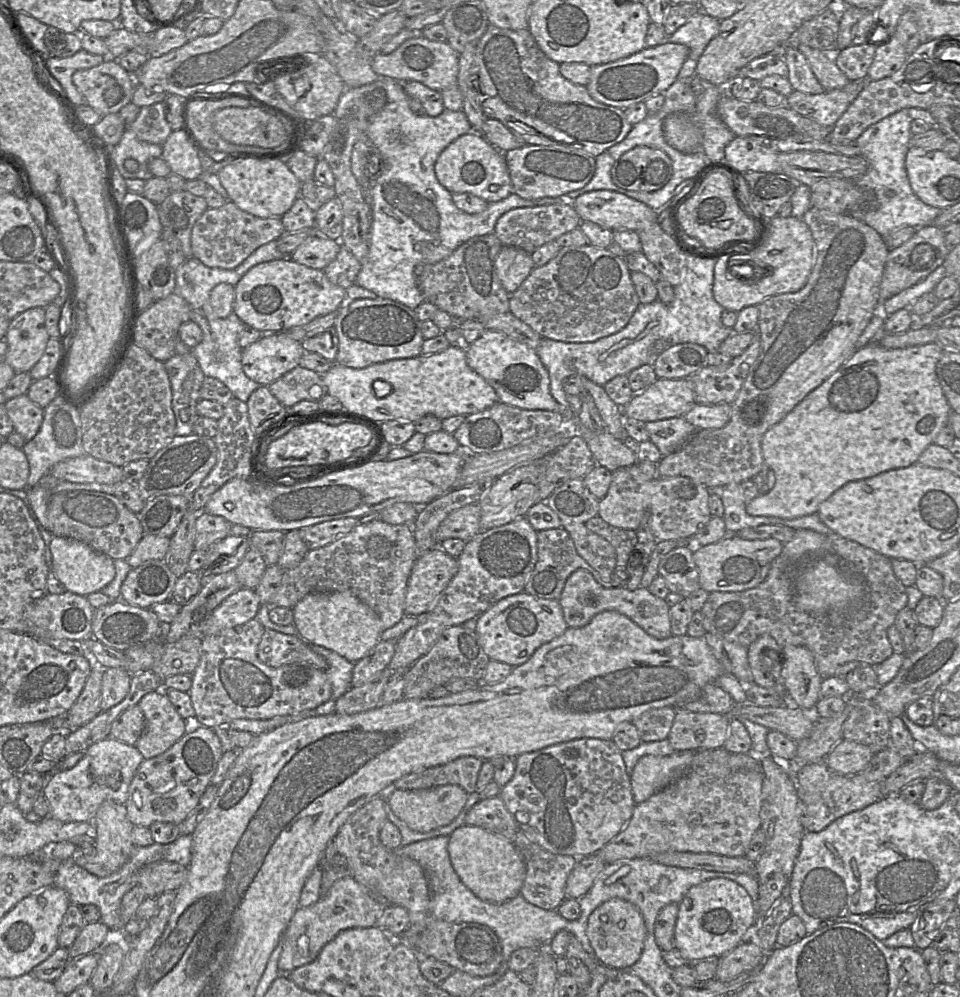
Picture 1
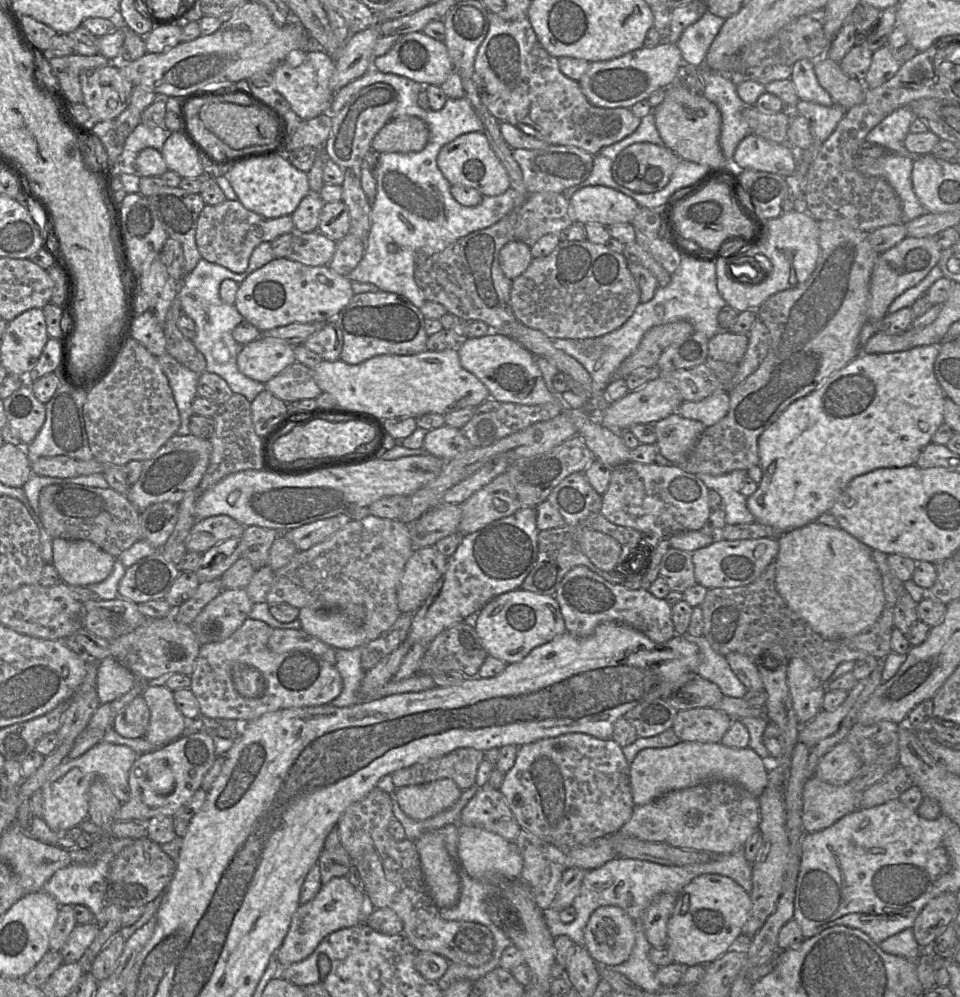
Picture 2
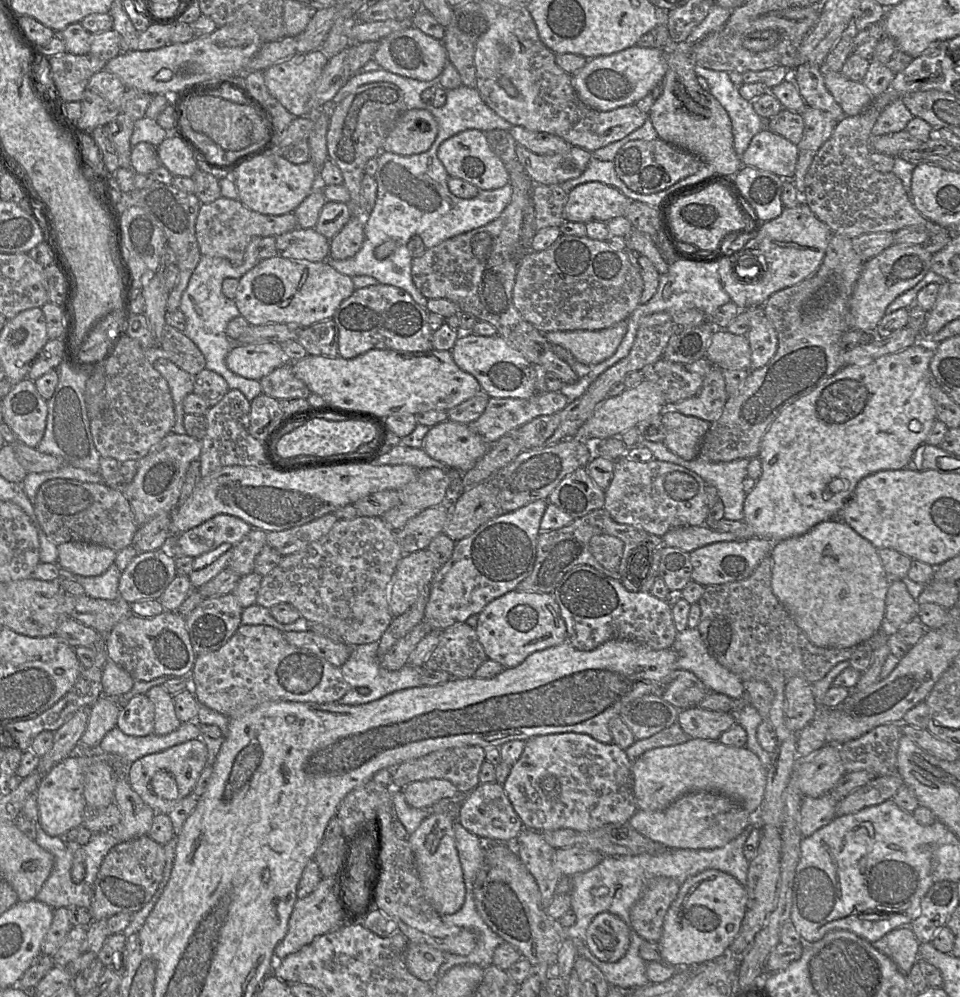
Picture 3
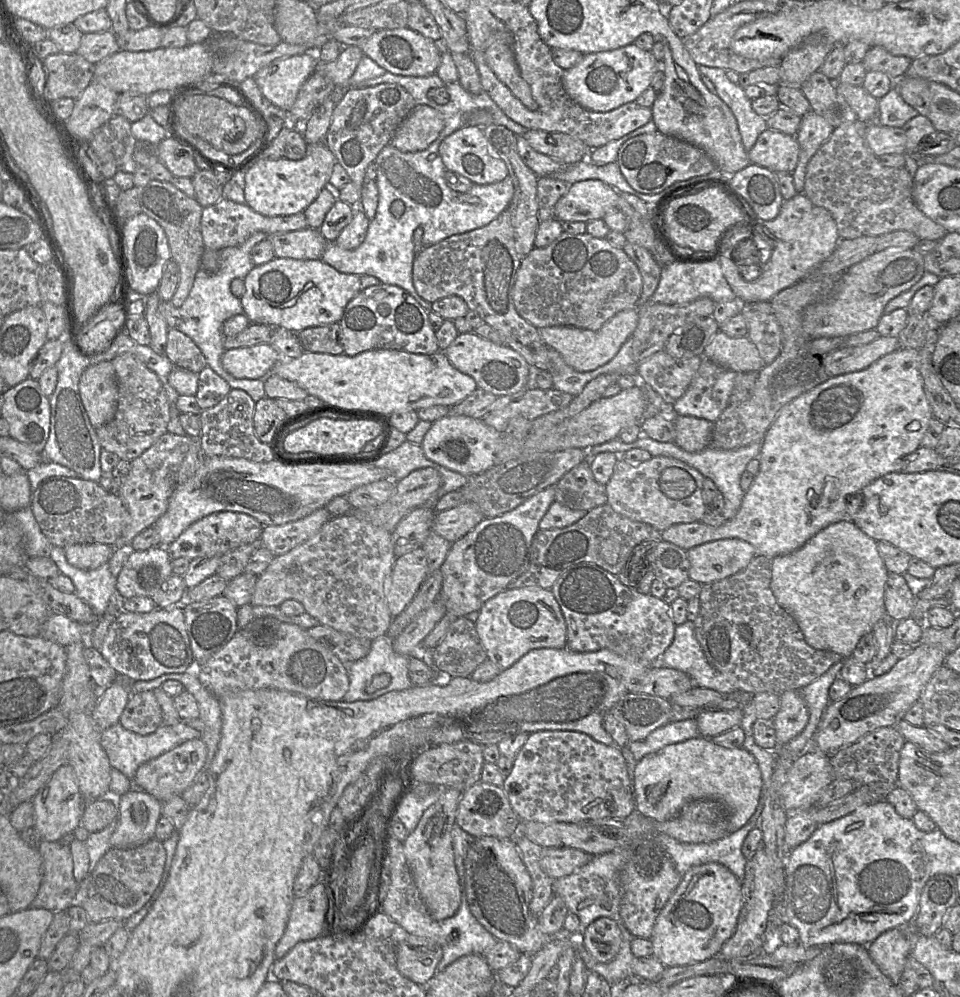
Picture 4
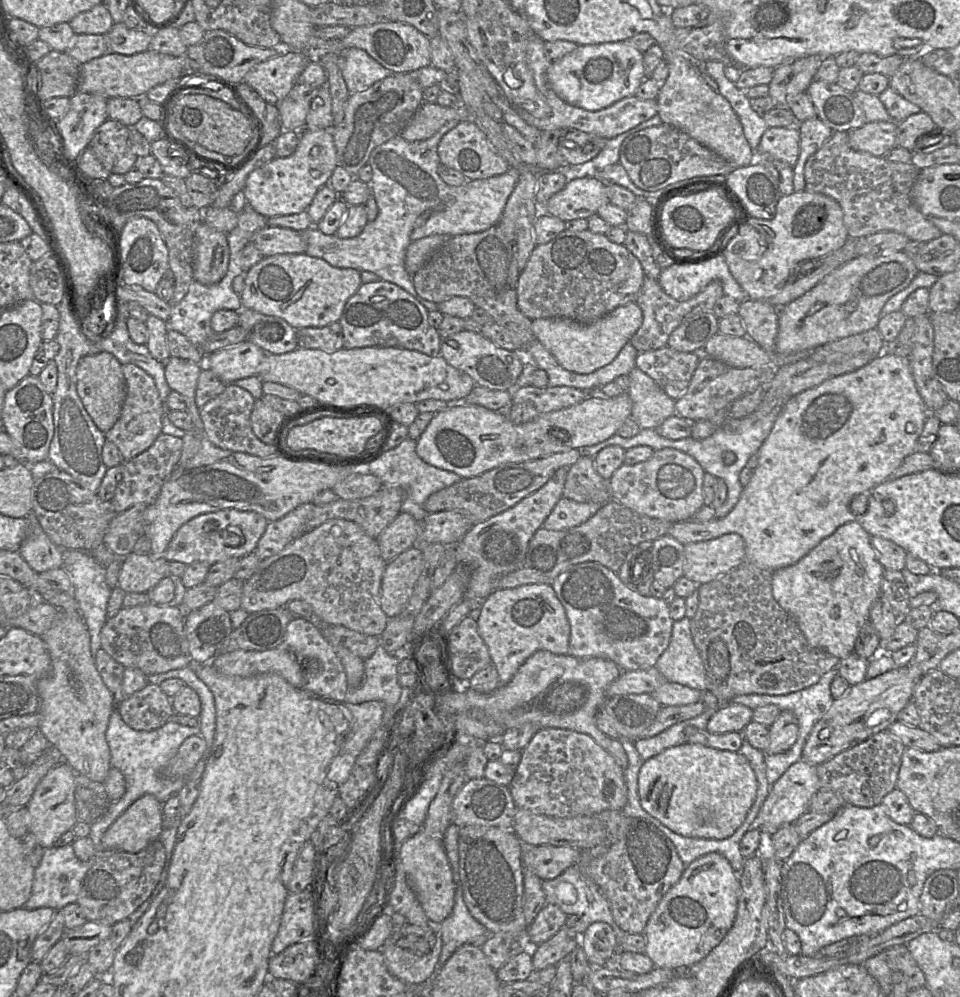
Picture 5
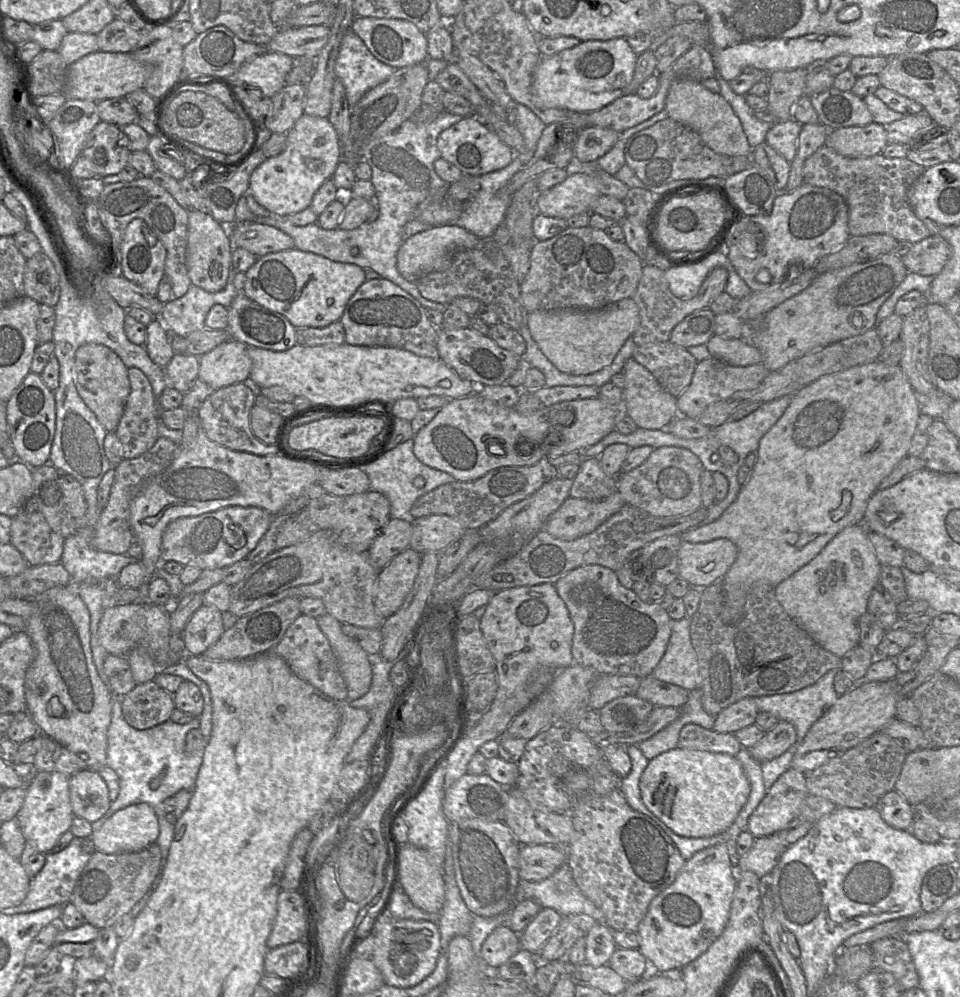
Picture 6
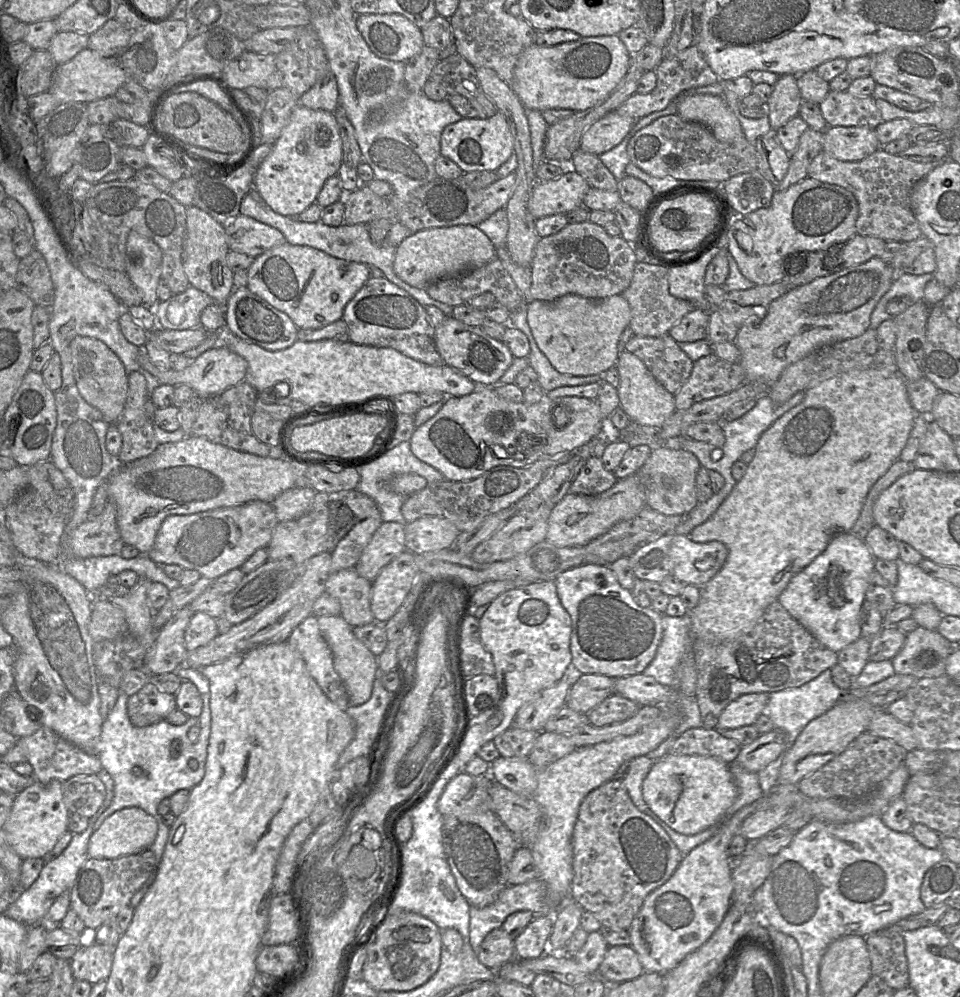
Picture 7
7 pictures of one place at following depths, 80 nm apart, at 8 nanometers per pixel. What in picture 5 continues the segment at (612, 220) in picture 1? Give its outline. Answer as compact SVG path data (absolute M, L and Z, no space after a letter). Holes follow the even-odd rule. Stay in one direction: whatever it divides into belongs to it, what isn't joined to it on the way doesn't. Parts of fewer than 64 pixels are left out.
M580 177L568 181L544 206L544 212L564 222L588 219L608 203L606 183L599 177Z

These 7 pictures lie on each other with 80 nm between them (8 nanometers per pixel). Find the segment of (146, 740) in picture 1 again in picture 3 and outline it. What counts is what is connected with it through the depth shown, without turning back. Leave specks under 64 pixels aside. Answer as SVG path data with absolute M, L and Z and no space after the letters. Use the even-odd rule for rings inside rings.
M163 685L152 687L147 693L155 708L154 734L166 735L177 730L181 721L176 715L173 695Z

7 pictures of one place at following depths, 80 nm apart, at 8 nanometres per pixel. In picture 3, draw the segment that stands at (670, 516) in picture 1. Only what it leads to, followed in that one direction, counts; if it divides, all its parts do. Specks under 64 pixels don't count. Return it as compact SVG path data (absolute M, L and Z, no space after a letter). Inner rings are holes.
M623 456L614 462L603 508L615 522L640 528L662 538L674 528L705 525L710 509L706 486L699 475L677 464L657 459L635 462Z

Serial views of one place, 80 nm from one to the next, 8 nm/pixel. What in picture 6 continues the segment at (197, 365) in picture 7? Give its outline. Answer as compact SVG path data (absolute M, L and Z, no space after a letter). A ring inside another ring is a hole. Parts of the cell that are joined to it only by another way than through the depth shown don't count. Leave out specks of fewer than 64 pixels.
M231 339L200 356L199 363L198 378L214 390L245 381L252 370L246 344Z

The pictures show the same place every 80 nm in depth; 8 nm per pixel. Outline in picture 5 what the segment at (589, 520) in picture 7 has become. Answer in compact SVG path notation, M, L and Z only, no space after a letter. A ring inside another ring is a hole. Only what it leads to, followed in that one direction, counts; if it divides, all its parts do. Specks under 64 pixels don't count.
M562 497L544 521L542 528L562 531L579 526L594 516L602 505L604 504L580 503Z

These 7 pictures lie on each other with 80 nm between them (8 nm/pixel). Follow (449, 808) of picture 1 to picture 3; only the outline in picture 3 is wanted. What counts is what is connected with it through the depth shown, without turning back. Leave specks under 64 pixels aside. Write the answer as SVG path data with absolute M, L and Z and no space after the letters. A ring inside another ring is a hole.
M444 779L416 781L403 788L407 804L418 809L430 807L441 799L455 798L458 793L458 789Z

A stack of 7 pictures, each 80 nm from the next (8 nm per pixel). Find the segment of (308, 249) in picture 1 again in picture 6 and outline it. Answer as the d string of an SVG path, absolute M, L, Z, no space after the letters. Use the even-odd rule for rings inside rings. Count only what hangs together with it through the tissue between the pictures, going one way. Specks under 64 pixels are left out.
M254 221L228 225L234 247L244 248L257 257L295 248L294 240L283 231Z

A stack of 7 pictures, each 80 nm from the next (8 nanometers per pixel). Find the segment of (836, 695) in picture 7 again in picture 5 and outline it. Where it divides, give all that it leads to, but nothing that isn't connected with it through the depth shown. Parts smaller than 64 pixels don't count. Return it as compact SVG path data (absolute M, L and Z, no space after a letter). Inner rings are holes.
M840 662L823 674L820 680L805 689L785 695L745 694L735 696L731 702L745 705L752 710L773 704L781 711L792 712L799 723L798 738L805 744L813 726L826 714L834 699L830 685L839 674Z

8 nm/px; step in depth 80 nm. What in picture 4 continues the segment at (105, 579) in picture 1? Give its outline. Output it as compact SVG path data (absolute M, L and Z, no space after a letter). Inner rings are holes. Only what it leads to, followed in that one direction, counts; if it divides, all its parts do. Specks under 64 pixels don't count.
M75 544L64 547L67 561L82 570L94 570L108 563L114 547L106 544Z

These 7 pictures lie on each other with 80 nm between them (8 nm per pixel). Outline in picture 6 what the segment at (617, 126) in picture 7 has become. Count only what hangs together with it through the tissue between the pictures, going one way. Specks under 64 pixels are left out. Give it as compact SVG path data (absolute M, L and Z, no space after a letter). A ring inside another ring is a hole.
M588 126L578 132L573 147L574 158L579 162L595 162L612 149L622 132L599 126Z

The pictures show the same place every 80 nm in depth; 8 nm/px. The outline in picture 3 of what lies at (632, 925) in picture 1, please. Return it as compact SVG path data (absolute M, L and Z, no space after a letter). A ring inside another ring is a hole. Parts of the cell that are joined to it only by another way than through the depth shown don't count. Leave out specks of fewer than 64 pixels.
M609 912L597 914L587 928L585 944L603 962L616 962L630 946L631 926Z

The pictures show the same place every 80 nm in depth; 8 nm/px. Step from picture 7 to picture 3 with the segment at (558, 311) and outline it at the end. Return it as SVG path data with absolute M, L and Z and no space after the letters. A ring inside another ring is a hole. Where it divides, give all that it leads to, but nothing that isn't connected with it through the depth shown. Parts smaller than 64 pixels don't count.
M623 320L596 331L554 331L544 335L549 343L567 349L579 362L598 364L616 352L626 331L627 320Z

